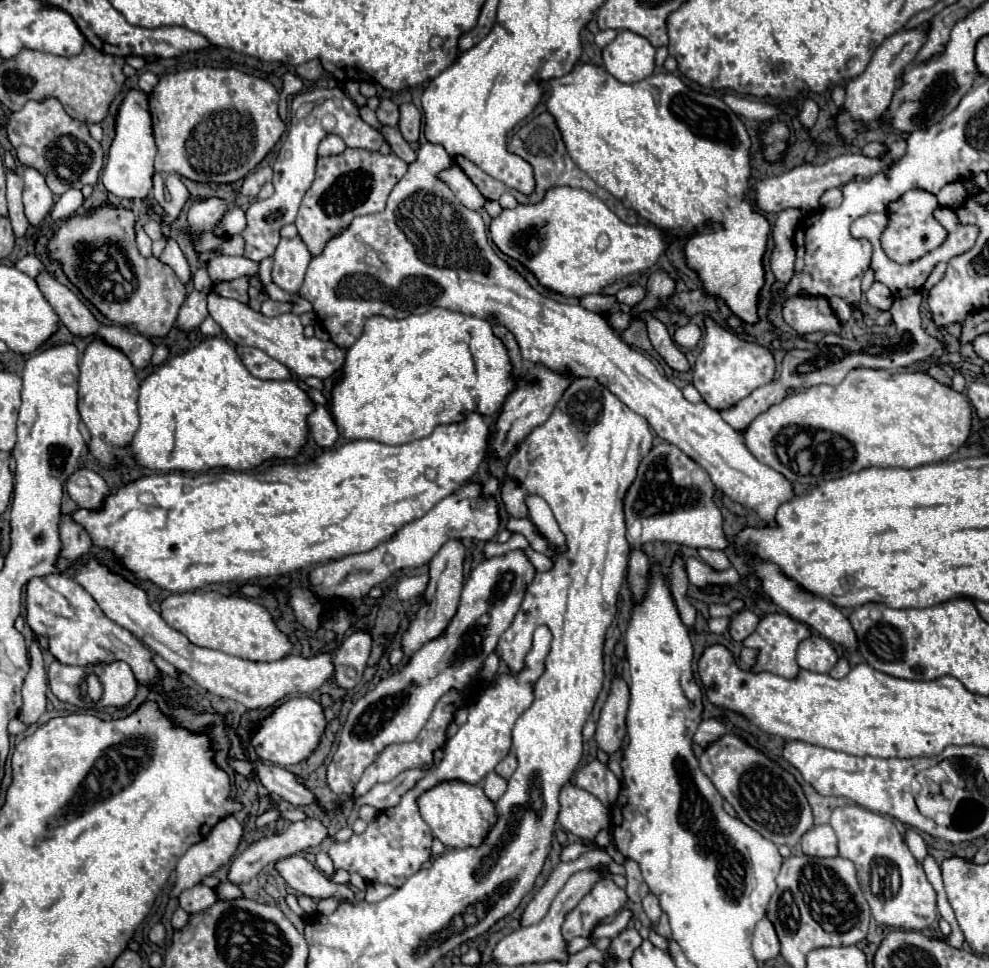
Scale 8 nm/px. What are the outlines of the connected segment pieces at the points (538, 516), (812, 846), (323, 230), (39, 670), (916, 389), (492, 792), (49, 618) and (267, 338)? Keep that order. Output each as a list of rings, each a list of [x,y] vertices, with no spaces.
[[[528,495],[526,497],[526,505],[528,505],[528,517],[530,521],[536,525],[536,529],[540,531],[540,535],[556,549],[556,551],[564,551],[566,549],[566,537],[560,531],[548,503],[538,497],[538,495]]]
[[[816,825],[812,827],[800,841],[802,851],[812,857],[836,857],[838,845],[836,845],[836,833],[830,825]]]
[[[346,149],[340,155],[320,157],[316,167],[316,179],[306,191],[296,217],[298,235],[304,239],[308,251],[312,255],[320,255],[326,241],[346,229],[356,215],[384,211],[390,191],[404,177],[406,171],[408,163],[404,163],[394,153],[380,155],[378,151]]]
[[[32,635],[32,645],[28,647],[28,653],[30,653],[30,671],[24,679],[24,687],[22,687],[24,707],[20,709],[18,717],[26,725],[34,725],[40,719],[40,715],[46,711],[46,691],[48,691],[42,649],[36,635]]]
[[[852,369],[840,385],[814,385],[814,387],[808,387],[806,391],[790,393],[788,397],[784,397],[784,401],[780,401],[778,405],[772,405],[764,413],[760,413],[742,431],[742,437],[744,437],[744,443],[750,449],[750,453],[760,463],[770,465],[772,469],[782,473],[792,483],[816,485],[816,483],[824,483],[824,481],[830,481],[830,479],[844,477],[848,473],[854,473],[854,471],[860,471],[860,469],[866,469],[866,467],[904,467],[904,469],[912,469],[912,467],[920,467],[920,465],[926,465],[926,463],[942,461],[942,459],[950,457],[952,453],[956,453],[968,441],[968,437],[970,437],[970,419],[972,419],[972,409],[970,409],[970,403],[964,399],[964,395],[952,391],[948,385],[938,383],[928,373],[916,371],[916,373],[892,373],[890,375],[884,369]]]
[[[496,773],[486,775],[486,779],[484,779],[484,793],[486,793],[488,799],[498,801],[504,795],[504,791],[506,791],[506,781],[500,775],[496,775]]]
[[[60,573],[30,579],[26,589],[26,609],[28,625],[38,637],[48,637],[50,651],[58,661],[68,665],[126,661],[132,667],[138,683],[152,685],[158,681],[160,675],[152,661],[150,649],[144,647],[130,631],[110,621],[92,599],[92,595],[86,593],[74,579]]]
[[[214,291],[208,293],[208,313],[222,327],[222,331],[228,335],[230,341],[234,341],[236,345],[250,345],[250,347],[262,349],[272,359],[286,365],[300,379],[306,379],[310,375],[318,377],[318,379],[326,379],[344,365],[346,349],[340,349],[332,341],[322,341],[318,337],[310,337],[310,339],[304,337],[300,317],[294,313],[284,313],[278,317],[266,317],[266,315],[254,311],[252,307],[248,307],[246,303],[220,297]]]

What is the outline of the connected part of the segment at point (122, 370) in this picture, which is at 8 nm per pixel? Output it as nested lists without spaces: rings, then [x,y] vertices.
[[[96,337],[86,347],[80,361],[78,409],[92,435],[90,451],[104,467],[116,465],[112,451],[126,447],[138,429],[138,387],[140,379],[136,375],[136,369],[120,349],[104,343],[100,337]]]

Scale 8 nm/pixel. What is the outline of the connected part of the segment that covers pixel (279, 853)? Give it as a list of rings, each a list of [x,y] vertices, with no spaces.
[[[308,817],[306,821],[298,821],[298,823],[290,823],[286,831],[282,833],[276,833],[276,835],[270,835],[270,837],[264,837],[262,841],[256,841],[252,847],[248,847],[244,853],[236,855],[230,863],[230,873],[228,873],[228,879],[236,885],[240,883],[248,883],[250,879],[254,879],[262,867],[270,865],[270,863],[276,863],[284,857],[290,857],[290,855],[296,855],[304,849],[310,849],[310,847],[318,847],[324,839],[328,837],[328,831],[326,827],[318,821],[318,819],[312,819]]]

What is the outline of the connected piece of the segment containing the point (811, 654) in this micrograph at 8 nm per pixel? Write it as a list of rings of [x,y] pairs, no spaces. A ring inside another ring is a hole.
[[[810,635],[798,645],[796,659],[802,669],[814,671],[814,673],[828,673],[836,665],[838,655],[828,639],[820,635]]]

